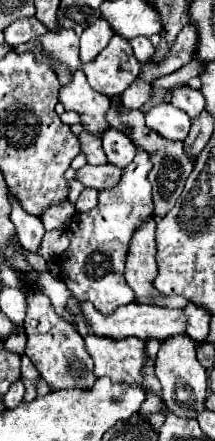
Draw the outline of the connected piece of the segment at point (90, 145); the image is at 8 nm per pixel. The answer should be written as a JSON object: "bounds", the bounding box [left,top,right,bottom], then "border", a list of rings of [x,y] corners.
{"bounds":[76,130,106,164],"border":[[[82,130],[76,138],[80,140],[80,152],[86,154],[88,164],[106,164],[106,154],[102,152],[102,142],[100,142],[100,138],[92,136],[92,134],[86,132],[86,130]]]}

